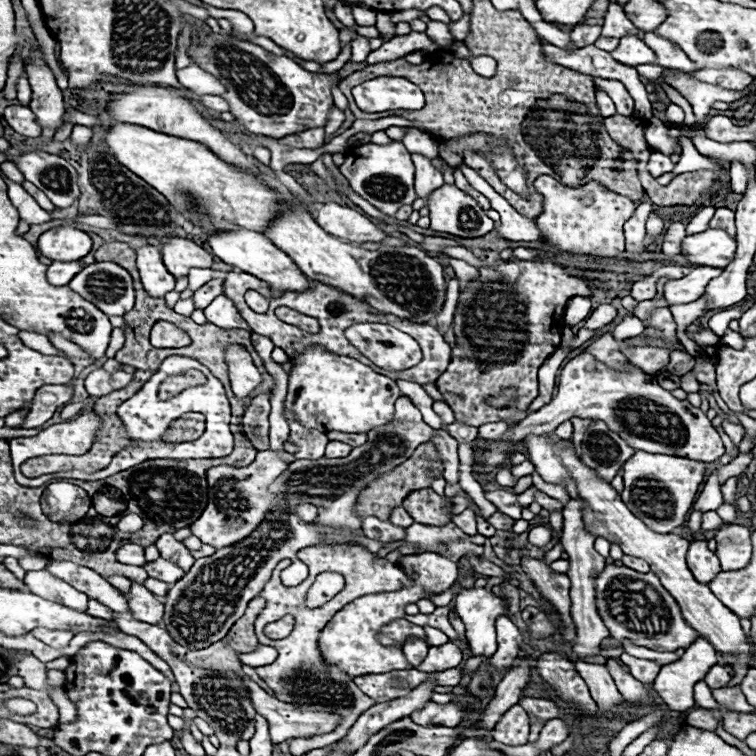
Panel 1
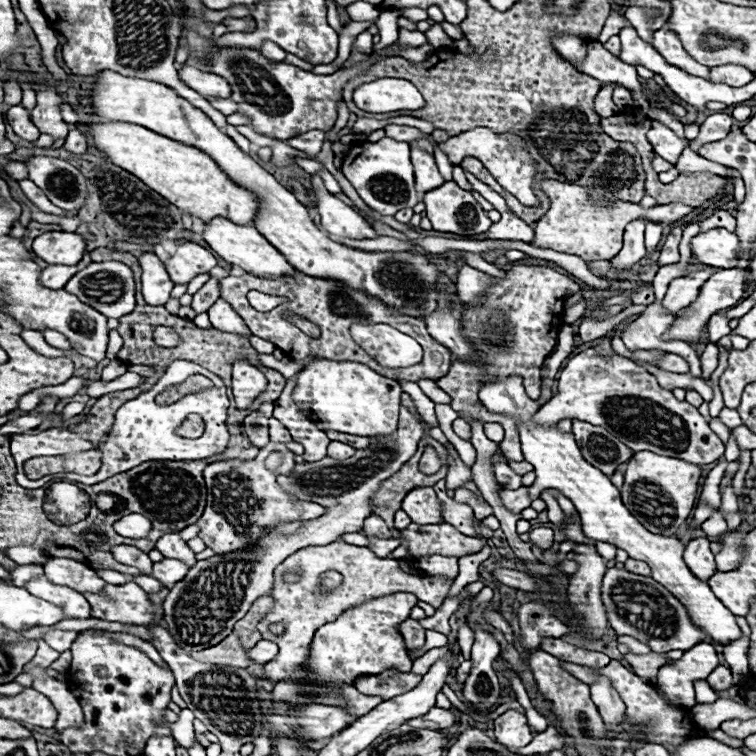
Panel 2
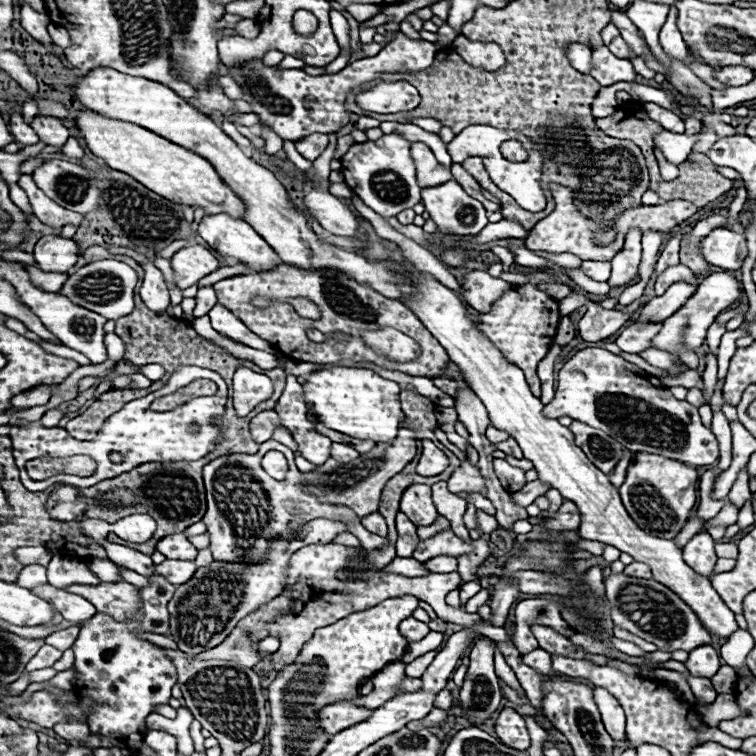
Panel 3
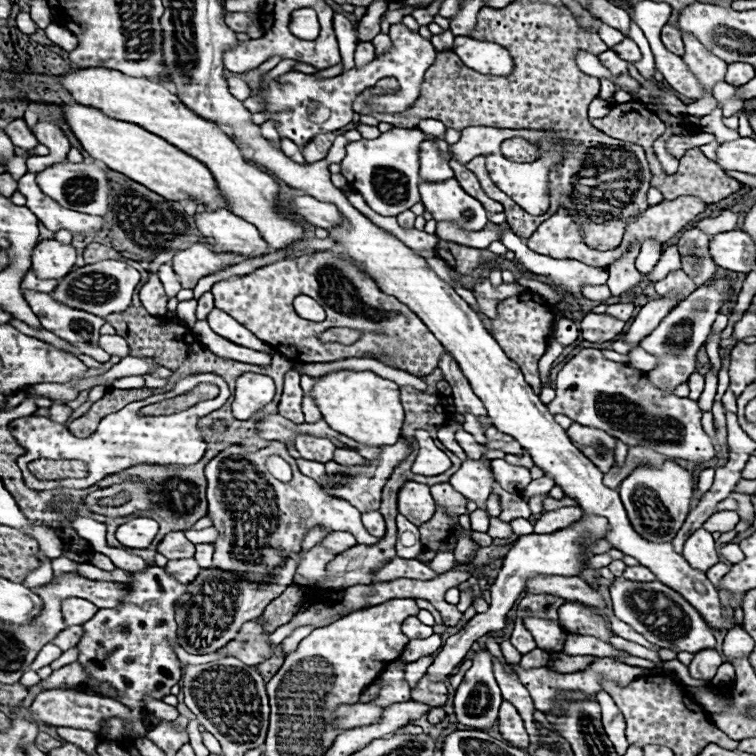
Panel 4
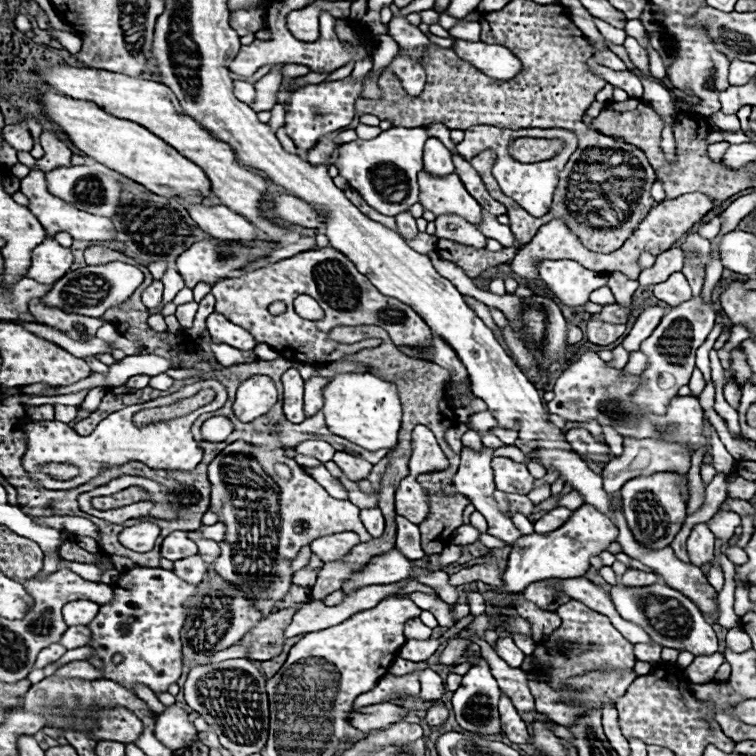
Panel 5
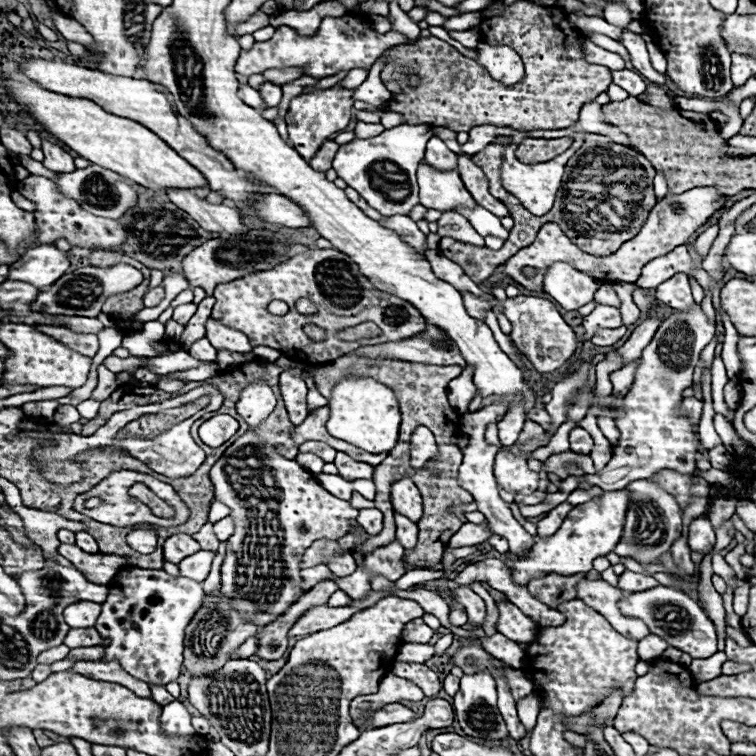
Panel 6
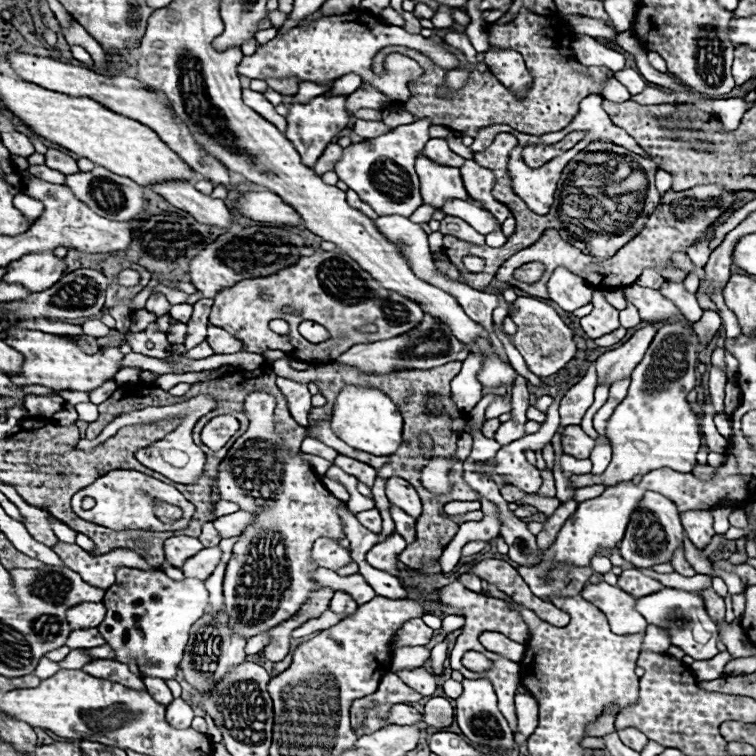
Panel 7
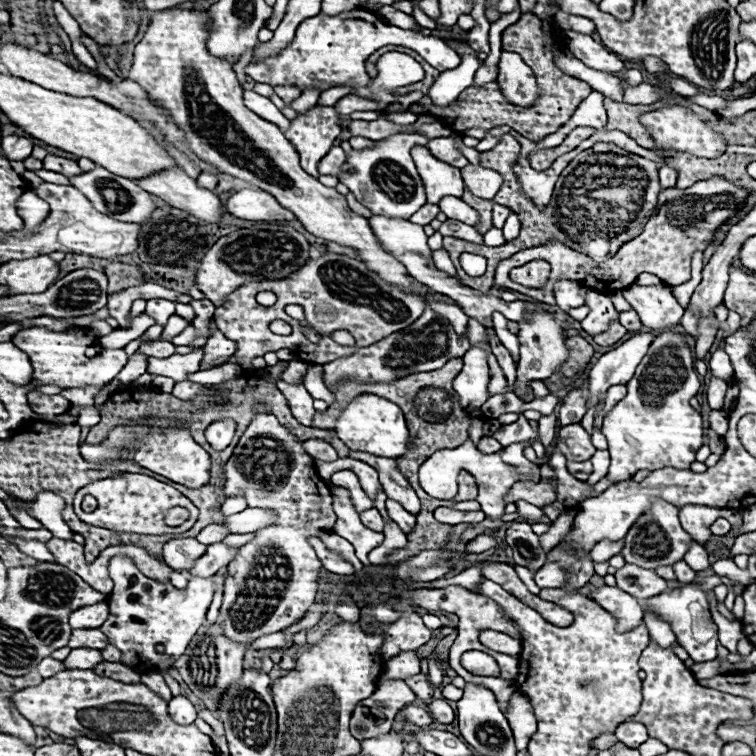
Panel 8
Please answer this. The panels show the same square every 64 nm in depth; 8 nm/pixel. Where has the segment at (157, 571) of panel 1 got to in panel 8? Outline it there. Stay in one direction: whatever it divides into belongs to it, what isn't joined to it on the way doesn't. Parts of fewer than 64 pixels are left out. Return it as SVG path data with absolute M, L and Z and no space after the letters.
M222 542L210 544L210 546L206 548L206 552L204 552L200 558L196 558L194 566L190 568L190 574L192 574L192 576L208 578L208 576L216 574L218 568L228 566L228 562L230 562L234 556L236 556L236 548L228 548L228 546L224 546Z

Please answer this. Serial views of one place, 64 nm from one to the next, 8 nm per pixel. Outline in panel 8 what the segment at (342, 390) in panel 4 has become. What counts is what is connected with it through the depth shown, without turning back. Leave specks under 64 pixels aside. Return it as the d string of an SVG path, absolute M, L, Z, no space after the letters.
M358 394L348 404L342 406L340 416L336 420L336 434L338 438L350 448L358 452L368 452L382 458L398 458L404 454L408 444L408 430L406 420L400 408L376 394Z

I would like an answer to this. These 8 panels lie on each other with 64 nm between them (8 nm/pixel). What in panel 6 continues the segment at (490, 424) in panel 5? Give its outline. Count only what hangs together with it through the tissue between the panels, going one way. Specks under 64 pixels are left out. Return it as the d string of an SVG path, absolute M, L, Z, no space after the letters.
M486 406L486 408L478 410L478 412L464 414L464 416L460 418L464 434L470 434L470 444L462 450L464 460L462 460L462 466L460 466L458 484L460 484L460 488L468 490L468 492L474 496L474 502L478 504L478 510L486 516L486 520L488 520L492 532L508 540L512 554L522 556L522 554L528 552L528 548L532 546L532 536L514 520L510 508L500 500L500 496L498 496L498 484L496 484L494 472L492 472L494 456L496 456L496 452L498 452L498 446L492 446L492 444L486 444L486 442L484 442L484 432L486 432L488 424L494 424L494 422L496 422L496 416L502 414L502 412L504 412L504 408L500 408L500 406Z

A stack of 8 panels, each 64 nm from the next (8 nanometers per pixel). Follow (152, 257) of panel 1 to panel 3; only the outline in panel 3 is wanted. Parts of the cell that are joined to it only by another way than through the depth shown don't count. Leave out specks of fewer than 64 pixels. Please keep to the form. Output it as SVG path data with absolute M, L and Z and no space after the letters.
M152 260L144 262L142 266L146 270L146 276L140 288L140 296L144 304L150 310L166 310L170 306L170 298L168 298L168 286L164 282L164 274L156 268Z

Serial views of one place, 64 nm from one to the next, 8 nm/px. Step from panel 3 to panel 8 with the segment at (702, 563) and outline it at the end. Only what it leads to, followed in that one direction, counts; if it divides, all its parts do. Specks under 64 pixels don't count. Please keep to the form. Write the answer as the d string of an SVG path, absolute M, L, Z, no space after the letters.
M686 506L680 508L680 522L682 528L692 536L694 542L706 544L712 536L710 526L716 518L728 518L732 525L743 521L742 512L732 509L708 508L708 506Z

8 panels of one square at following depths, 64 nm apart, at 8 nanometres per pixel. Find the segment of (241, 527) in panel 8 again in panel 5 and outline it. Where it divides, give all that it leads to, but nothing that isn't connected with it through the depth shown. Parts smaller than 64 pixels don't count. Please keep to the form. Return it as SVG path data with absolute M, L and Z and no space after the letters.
M216 522L214 526L200 528L200 532L202 532L202 536L204 536L204 538L208 538L208 540L214 540L214 542L220 542L220 540L222 540L222 536L224 536L224 532L226 532L226 528L224 528L224 524Z

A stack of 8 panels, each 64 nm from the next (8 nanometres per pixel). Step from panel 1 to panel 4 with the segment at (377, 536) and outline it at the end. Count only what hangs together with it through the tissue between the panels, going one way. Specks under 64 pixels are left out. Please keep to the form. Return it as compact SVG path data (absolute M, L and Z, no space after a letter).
M374 510L374 512L364 512L364 514L362 514L362 522L364 522L364 526L368 528L368 532L372 532L372 536L378 536L378 538L384 536L386 524L384 524L384 518L382 518L382 514L380 514L378 510Z

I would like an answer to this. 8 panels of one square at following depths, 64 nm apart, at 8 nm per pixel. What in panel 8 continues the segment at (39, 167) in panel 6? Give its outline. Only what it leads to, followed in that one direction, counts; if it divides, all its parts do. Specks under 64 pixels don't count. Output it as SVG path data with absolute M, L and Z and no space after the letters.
M40 169L36 172L36 174L40 178L42 178L45 182L50 182L50 183L54 183L54 184L62 184L62 185L70 184L68 177L66 177L60 173L48 171L45 169Z

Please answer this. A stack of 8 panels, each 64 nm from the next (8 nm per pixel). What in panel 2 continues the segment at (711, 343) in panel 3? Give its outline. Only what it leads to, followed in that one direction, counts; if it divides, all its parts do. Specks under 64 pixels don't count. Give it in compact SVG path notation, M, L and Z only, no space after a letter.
M716 314L716 316L710 318L710 322L708 322L708 336L710 336L710 342L716 344L720 338L730 333L729 322L730 320L728 320L724 314Z

